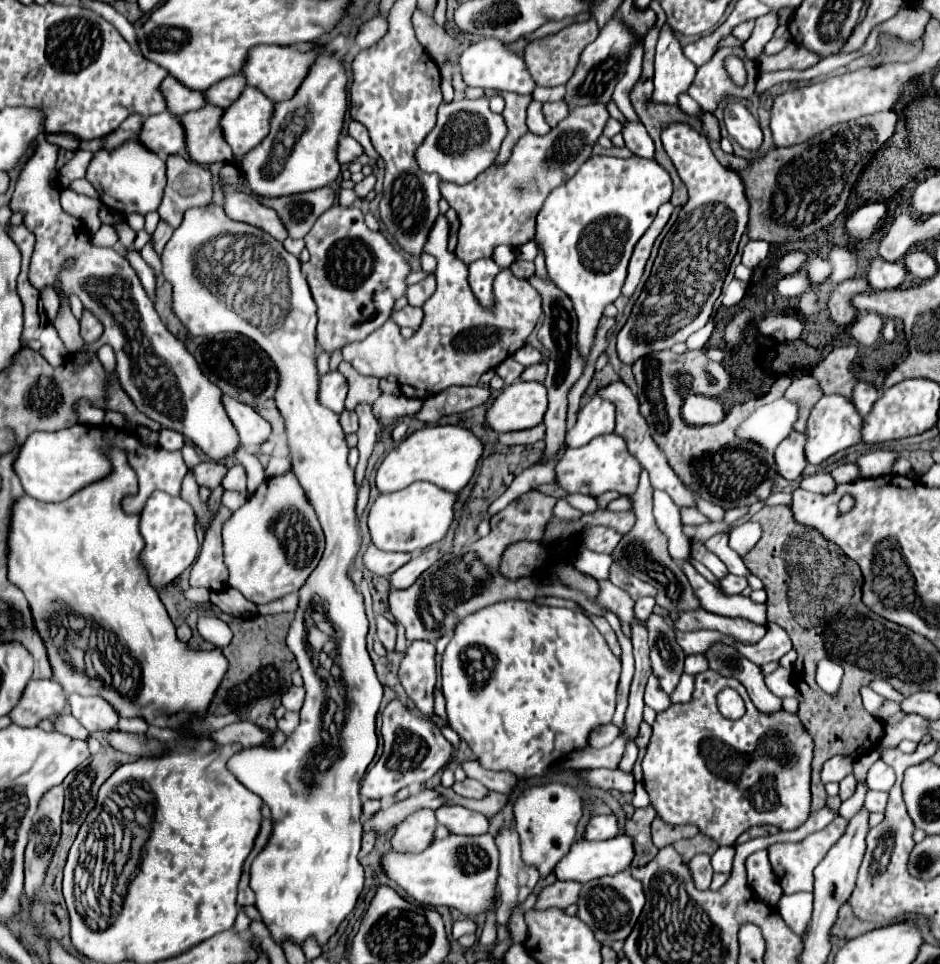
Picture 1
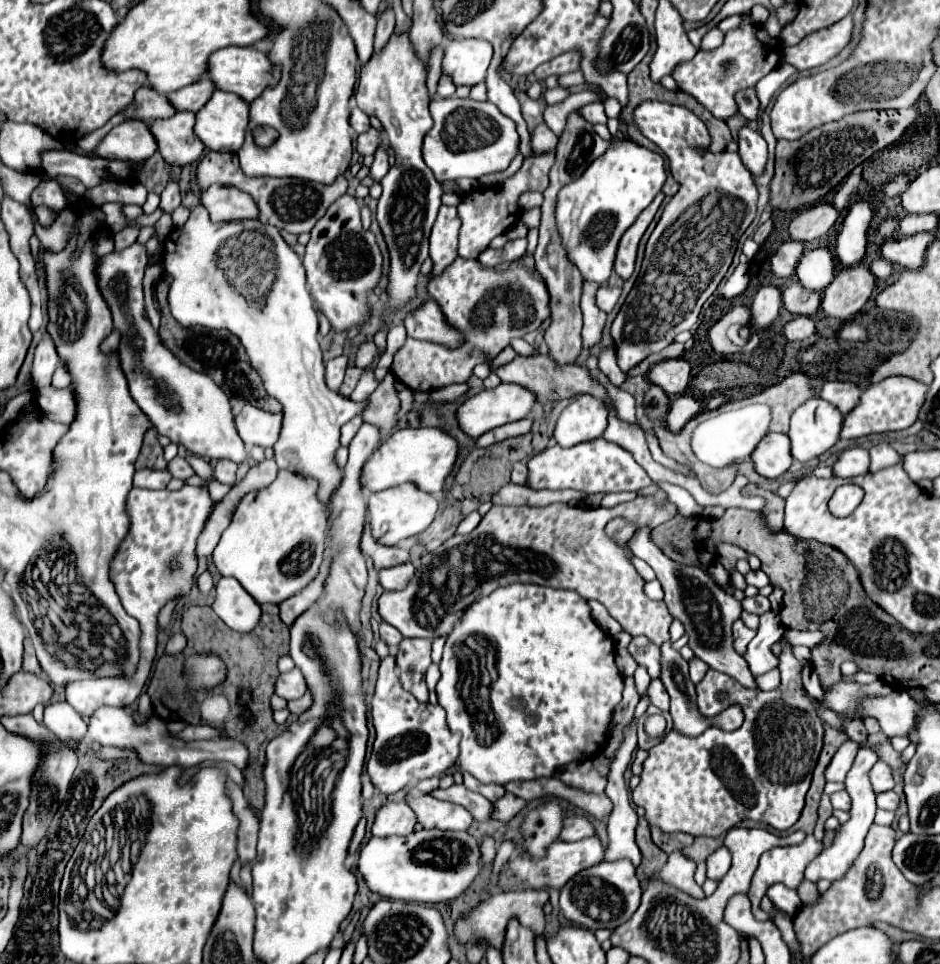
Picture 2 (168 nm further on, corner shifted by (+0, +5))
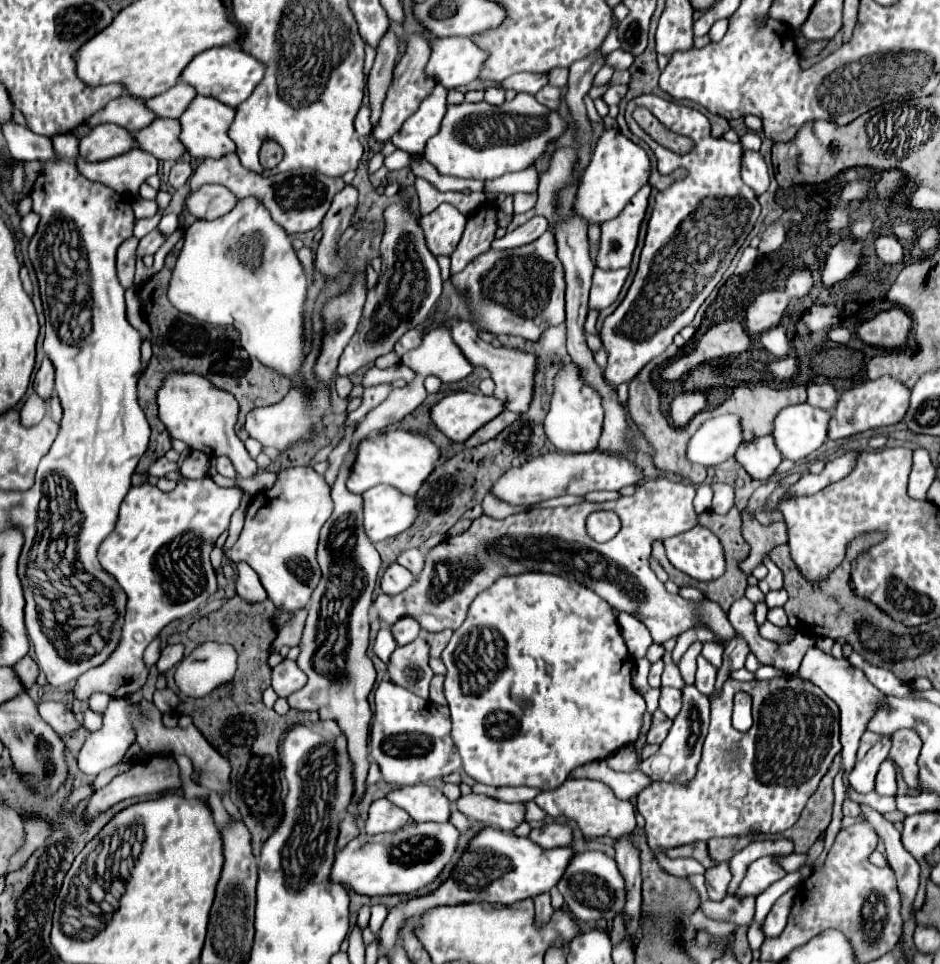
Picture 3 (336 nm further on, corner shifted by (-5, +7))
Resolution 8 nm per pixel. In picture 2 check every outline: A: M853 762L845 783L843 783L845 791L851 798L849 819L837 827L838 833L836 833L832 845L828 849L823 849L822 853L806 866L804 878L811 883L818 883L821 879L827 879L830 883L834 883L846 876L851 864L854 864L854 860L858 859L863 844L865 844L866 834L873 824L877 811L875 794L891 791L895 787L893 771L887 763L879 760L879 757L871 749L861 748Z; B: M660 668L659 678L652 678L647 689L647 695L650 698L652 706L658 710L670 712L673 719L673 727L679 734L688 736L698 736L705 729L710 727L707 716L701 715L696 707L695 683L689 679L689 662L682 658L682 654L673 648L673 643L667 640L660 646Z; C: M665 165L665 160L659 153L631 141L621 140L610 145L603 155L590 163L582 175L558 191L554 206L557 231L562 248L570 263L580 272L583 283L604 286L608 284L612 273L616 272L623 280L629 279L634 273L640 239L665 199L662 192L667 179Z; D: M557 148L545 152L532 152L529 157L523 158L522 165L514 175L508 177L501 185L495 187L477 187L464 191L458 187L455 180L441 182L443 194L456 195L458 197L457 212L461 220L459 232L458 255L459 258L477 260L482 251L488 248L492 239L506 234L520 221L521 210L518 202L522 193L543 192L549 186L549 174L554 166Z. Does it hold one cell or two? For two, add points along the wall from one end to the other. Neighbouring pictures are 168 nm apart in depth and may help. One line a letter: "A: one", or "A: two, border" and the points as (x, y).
A: two, border (878, 759), (868, 772), (868, 778), (875, 793)
B: two, border (659, 677), (668, 695), (669, 710)
C: two, border (661, 192), (623, 233), (614, 255), (613, 267), (615, 271)
D: one

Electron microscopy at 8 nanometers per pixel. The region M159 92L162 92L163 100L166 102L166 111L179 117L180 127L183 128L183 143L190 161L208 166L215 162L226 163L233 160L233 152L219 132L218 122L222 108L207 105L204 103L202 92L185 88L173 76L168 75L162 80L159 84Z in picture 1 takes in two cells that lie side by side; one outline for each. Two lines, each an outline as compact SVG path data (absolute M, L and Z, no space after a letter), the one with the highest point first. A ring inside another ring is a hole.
M168 75L162 80L159 92L162 92L163 100L166 102L166 111L176 117L199 110L206 105L202 92L185 88L173 76Z
M206 104L199 110L179 117L180 127L183 128L183 143L190 161L208 166L215 162L226 163L233 160L233 152L219 132L221 114L222 108Z

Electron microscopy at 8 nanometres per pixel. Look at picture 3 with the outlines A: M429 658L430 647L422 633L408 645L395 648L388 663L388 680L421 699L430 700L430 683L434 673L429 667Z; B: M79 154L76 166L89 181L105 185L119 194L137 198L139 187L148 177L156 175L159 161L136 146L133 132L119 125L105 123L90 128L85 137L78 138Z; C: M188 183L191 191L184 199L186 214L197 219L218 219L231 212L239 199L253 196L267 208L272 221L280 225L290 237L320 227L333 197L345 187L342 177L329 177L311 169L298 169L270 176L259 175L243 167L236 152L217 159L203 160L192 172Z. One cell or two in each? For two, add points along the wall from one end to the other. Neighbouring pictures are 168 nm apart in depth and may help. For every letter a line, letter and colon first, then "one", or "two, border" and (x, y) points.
A: one
B: two, border (135, 146), (131, 146), (120, 155), (104, 158), (96, 162), (91, 162), (78, 156)
C: two, border (191, 191), (205, 183), (223, 184), (238, 199)

